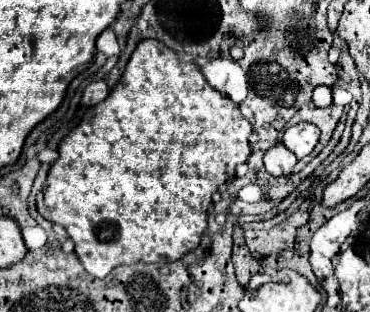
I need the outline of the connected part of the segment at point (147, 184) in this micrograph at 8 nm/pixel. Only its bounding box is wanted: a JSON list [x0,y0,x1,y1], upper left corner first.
[37,39,251,277]

